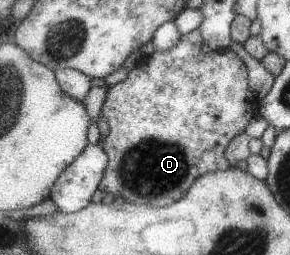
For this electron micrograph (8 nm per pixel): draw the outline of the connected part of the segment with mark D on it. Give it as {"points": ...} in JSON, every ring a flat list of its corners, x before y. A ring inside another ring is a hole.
{"points":[[194,28,191,32,180,36,179,42,172,48,169,48,169,50,162,52,153,51,146,62,137,61,135,67,129,70,123,81,108,87,100,108,102,117,109,127,107,136,99,142,102,149,105,151,105,156,107,156,107,166,98,184,98,189,101,190,101,192,111,192,113,196,121,196,125,202,131,204,147,204,147,206,151,207,169,206,169,204,175,202,175,200,179,200,181,196,186,194,187,190,198,176,205,175,207,172,214,173,217,170,223,171,229,168,227,160,223,158,223,150,225,150,225,146,229,144,229,140,231,140,233,136,237,136,239,132,243,132,243,128,247,126,247,122,255,116,255,106,257,106,257,100,255,100,256,95,251,92,251,88,249,88,249,84,247,84,247,68,245,68,245,64,239,60,239,56,237,56,235,52,229,49,201,52,202,44,203,40,201,34,199,34,199,29]]}

